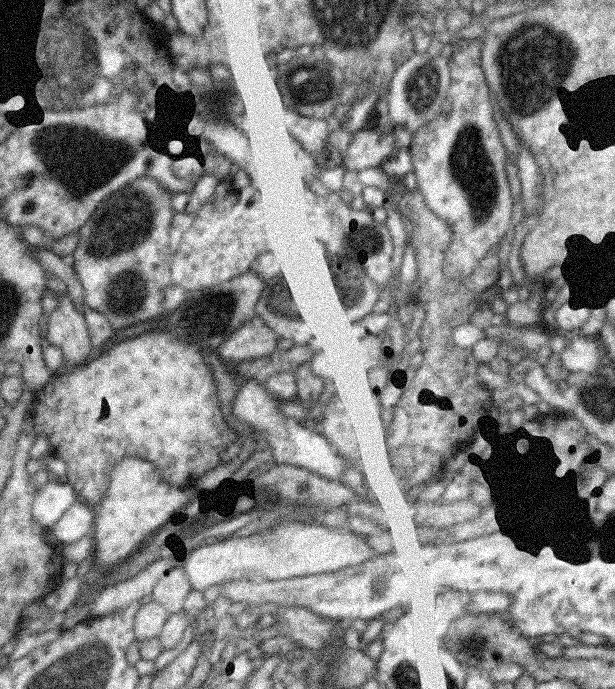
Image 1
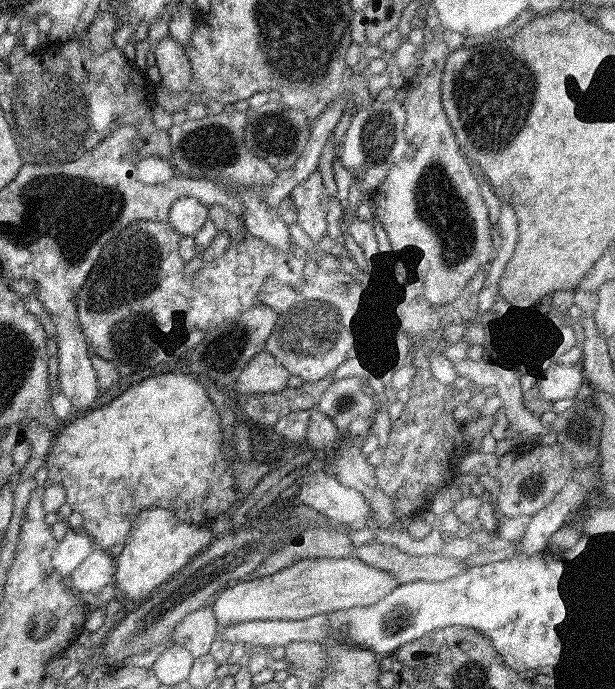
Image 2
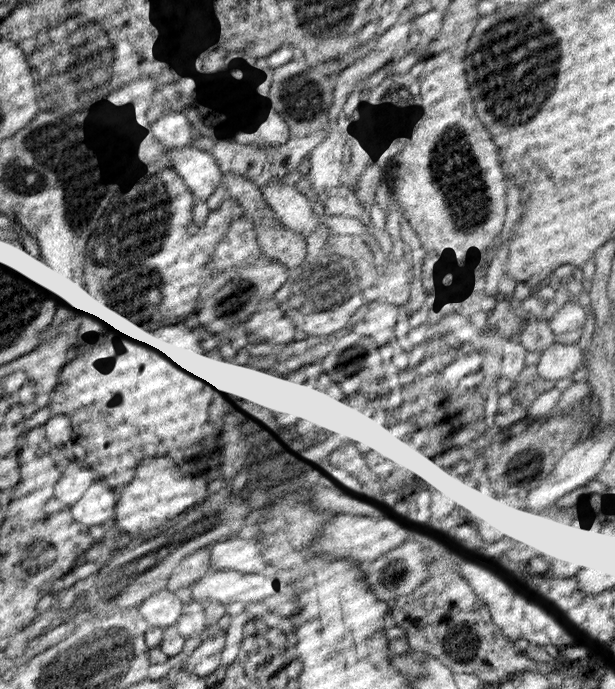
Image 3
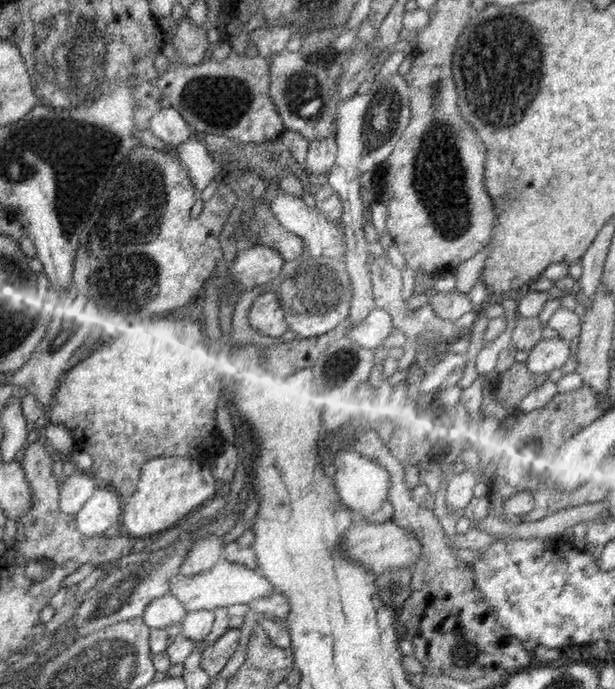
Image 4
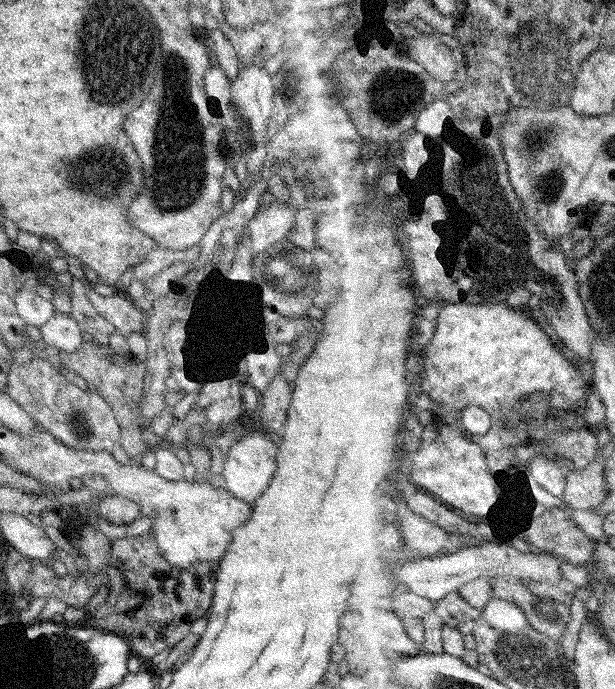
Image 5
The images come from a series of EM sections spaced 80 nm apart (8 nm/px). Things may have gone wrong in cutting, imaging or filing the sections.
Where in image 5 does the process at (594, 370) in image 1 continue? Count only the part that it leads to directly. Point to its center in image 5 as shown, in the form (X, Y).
(59, 330)

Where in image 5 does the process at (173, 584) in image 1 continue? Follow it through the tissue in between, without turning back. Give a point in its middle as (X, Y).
(418, 534)

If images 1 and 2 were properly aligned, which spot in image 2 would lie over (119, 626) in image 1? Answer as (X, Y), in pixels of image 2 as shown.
(146, 675)

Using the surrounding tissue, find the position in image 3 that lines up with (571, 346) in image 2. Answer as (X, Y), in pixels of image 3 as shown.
(578, 323)

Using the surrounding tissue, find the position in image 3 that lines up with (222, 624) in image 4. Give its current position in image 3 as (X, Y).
(214, 621)

